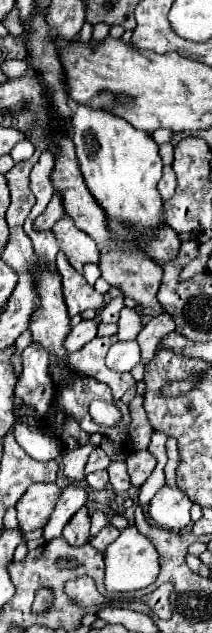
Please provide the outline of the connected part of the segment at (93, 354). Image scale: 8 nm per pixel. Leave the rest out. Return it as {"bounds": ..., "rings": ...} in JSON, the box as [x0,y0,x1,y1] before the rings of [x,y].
{"bounds":[67,335,135,399],"rings":[[[117,335],[115,337],[95,337],[87,345],[83,345],[79,351],[75,351],[67,359],[67,365],[77,375],[95,377],[97,381],[109,385],[111,391],[113,391],[113,395],[115,395],[115,399],[121,399],[125,395],[125,391],[131,385],[135,385],[135,379],[133,379],[133,375],[123,375],[123,373],[111,371],[105,365],[105,353],[113,345],[113,341],[117,341]]]}

